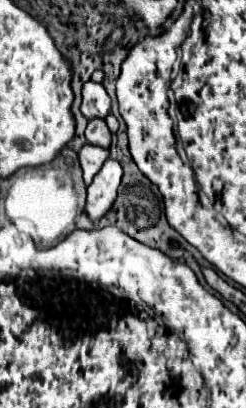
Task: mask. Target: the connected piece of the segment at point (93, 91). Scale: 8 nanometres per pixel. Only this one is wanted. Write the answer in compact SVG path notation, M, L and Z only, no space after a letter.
M89 80L89 82L83 84L81 94L83 94L81 112L87 118L105 118L109 114L109 110L111 110L111 98L105 92L103 84Z

